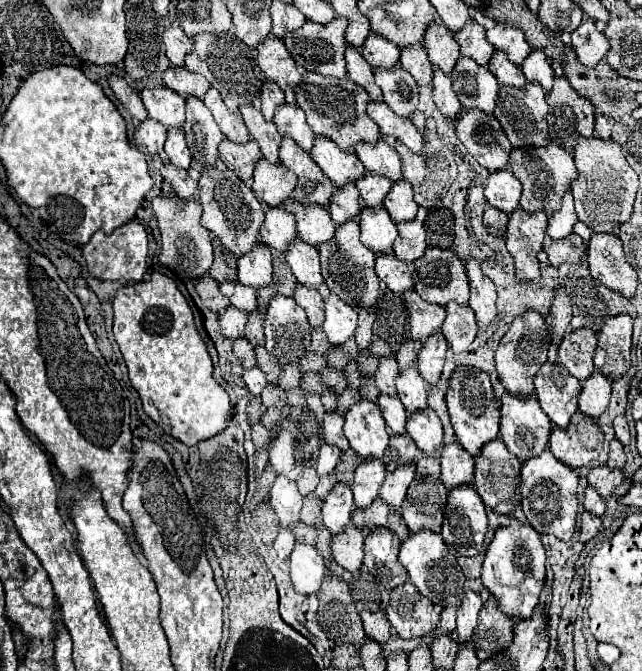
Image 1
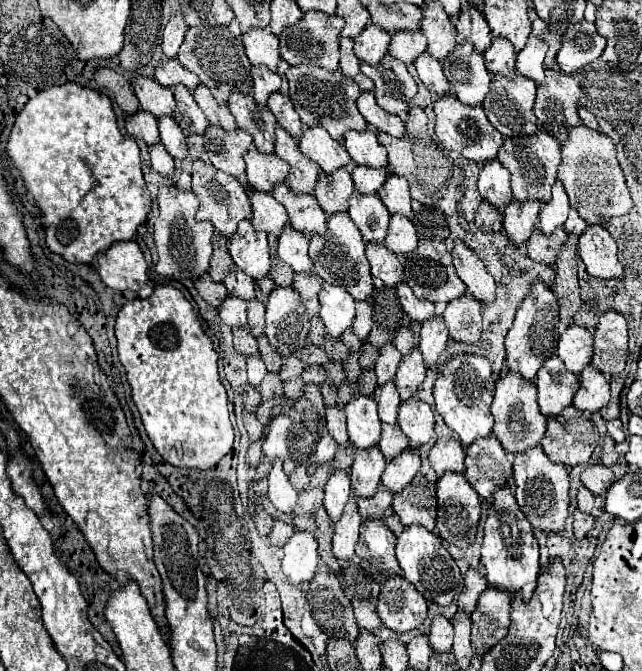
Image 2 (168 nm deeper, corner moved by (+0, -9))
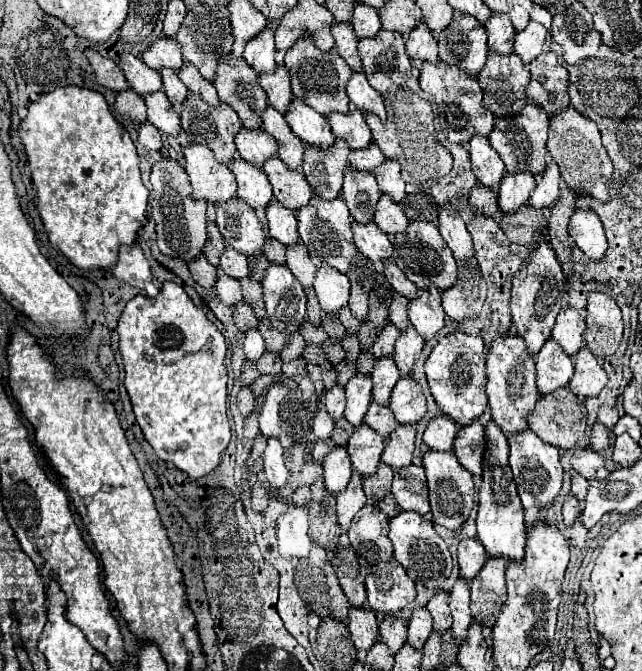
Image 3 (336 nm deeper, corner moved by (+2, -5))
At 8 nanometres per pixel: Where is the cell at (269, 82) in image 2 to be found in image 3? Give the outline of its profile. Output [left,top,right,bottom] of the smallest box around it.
[244,24,276,76]

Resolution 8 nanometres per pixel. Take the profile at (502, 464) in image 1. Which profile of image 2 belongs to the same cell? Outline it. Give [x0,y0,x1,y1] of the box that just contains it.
[464,436,512,502]

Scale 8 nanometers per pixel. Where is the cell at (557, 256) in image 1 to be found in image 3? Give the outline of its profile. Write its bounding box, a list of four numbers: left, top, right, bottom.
[500,206,548,248]

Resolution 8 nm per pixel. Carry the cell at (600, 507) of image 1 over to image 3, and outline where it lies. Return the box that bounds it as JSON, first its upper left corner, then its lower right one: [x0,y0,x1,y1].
[572,474,590,502]

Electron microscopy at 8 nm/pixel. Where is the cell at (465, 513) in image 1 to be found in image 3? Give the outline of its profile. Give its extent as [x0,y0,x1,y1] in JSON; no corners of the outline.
[424,452,474,532]

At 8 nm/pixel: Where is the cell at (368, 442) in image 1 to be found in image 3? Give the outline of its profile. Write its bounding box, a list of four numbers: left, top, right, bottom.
[346,374,372,426]

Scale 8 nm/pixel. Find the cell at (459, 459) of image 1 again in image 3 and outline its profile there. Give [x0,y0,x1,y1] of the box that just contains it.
[424,416,458,452]

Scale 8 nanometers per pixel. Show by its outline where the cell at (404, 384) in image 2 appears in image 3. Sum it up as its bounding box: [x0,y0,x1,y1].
[394,326,424,376]

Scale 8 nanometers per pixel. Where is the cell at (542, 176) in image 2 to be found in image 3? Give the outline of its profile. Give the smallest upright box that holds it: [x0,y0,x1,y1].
[488,104,548,176]

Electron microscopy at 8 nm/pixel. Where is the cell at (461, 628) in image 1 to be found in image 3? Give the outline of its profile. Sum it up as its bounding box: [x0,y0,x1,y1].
[458,540,488,582]

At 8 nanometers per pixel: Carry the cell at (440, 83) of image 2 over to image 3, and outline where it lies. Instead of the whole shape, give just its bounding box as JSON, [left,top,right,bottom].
[406,24,438,62]

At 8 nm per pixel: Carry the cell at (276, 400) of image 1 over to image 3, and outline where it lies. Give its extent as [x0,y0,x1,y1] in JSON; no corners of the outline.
[256,352,282,376]

